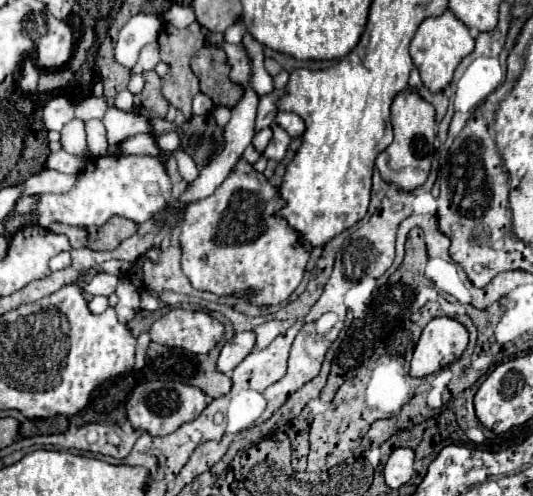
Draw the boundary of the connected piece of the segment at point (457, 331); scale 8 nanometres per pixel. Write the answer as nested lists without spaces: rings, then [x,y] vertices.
[[[452,317],[432,319],[414,349],[410,375],[426,377],[460,359],[468,345],[468,331]]]

